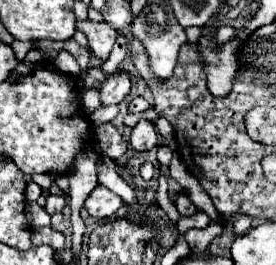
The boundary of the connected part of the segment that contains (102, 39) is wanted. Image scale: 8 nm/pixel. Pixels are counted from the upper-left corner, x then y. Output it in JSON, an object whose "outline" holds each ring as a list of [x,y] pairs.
{"outline":[[[90,19],[82,21],[82,23],[76,23],[76,29],[86,33],[88,47],[96,53],[96,57],[106,61],[110,51],[112,51],[112,47],[114,47],[114,43],[116,43],[118,31],[112,29],[108,23],[94,23]]]}

